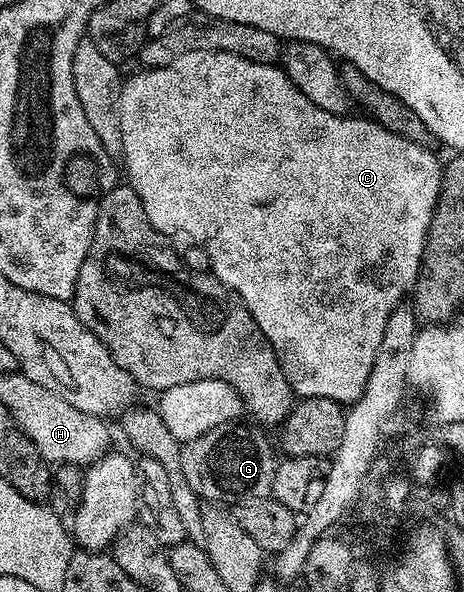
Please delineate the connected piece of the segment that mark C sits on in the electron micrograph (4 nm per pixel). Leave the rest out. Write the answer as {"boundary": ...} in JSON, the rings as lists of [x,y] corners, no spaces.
{"boundary":[[[191,51],[165,67],[140,69],[137,75],[129,79],[127,76],[120,89],[122,164],[128,170],[127,182],[134,193],[138,193],[142,209],[146,209],[146,217],[150,217],[150,225],[169,237],[175,237],[181,231],[204,246],[208,263],[212,266],[209,267],[211,274],[235,293],[246,309],[250,309],[258,329],[262,329],[266,341],[270,341],[278,357],[278,365],[282,365],[282,373],[286,373],[286,381],[290,381],[297,396],[306,399],[330,397],[341,405],[351,405],[362,397],[374,357],[378,357],[378,345],[382,345],[382,333],[386,333],[386,321],[390,321],[390,315],[415,288],[416,278],[422,270],[432,214],[436,212],[440,196],[442,174],[442,163],[425,144],[403,139],[367,117],[352,118],[318,109],[318,105],[309,101],[279,66],[255,63],[246,57],[221,51]]]}

